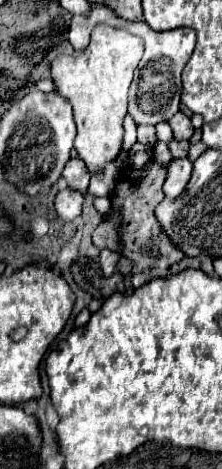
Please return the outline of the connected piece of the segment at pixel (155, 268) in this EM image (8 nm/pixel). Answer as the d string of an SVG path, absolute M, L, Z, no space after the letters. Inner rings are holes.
M151 158L143 168L135 168L131 164L123 166L119 180L115 184L115 190L111 194L111 210L93 232L93 244L97 248L121 250L121 254L133 262L133 276L131 276L133 288L139 288L153 278L167 276L169 266L179 262L185 256L167 238L165 230L161 228L159 220L155 218L155 208L165 198L165 194L161 190L163 182L165 182L165 172L167 172L167 166L165 164L161 166L155 158ZM115 212L121 212L119 222L113 218Z

